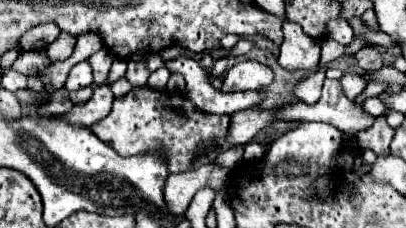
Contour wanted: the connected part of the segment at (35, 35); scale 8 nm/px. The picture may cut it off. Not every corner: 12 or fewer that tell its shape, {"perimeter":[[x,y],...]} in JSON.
{"perimeter":[[41,22],[29,28],[19,44],[31,50],[33,42],[51,44],[61,34],[57,22]]}

